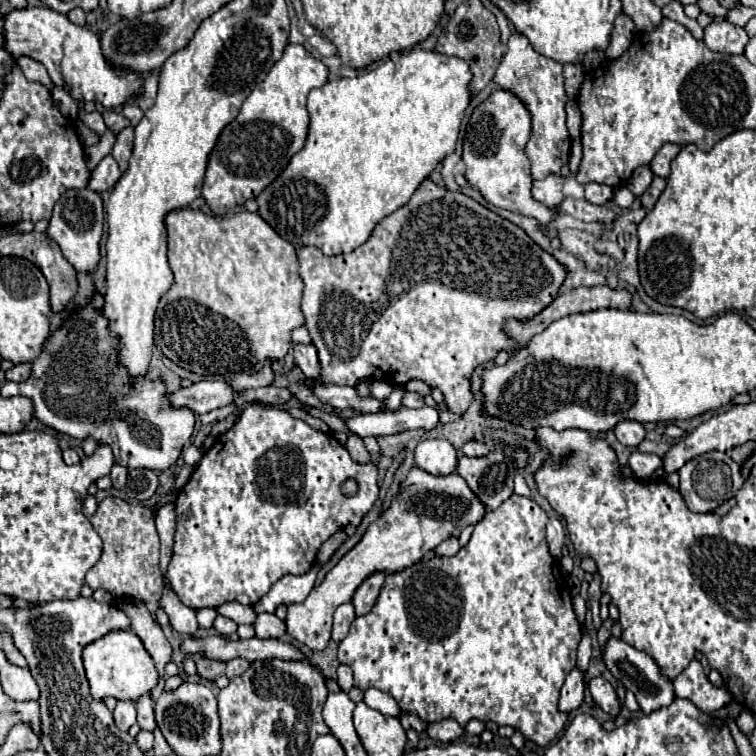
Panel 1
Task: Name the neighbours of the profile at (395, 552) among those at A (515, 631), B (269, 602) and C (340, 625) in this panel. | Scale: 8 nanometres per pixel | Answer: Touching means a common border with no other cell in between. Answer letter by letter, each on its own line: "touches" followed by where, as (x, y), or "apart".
A: touches (404, 568)
B: touches (302, 600)
C: touches (333, 615)

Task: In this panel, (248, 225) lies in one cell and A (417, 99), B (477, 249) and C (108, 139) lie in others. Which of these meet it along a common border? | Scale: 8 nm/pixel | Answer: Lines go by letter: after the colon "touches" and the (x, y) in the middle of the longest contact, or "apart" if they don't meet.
A: touches (273, 229)
B: touches (303, 287)
C: apart

